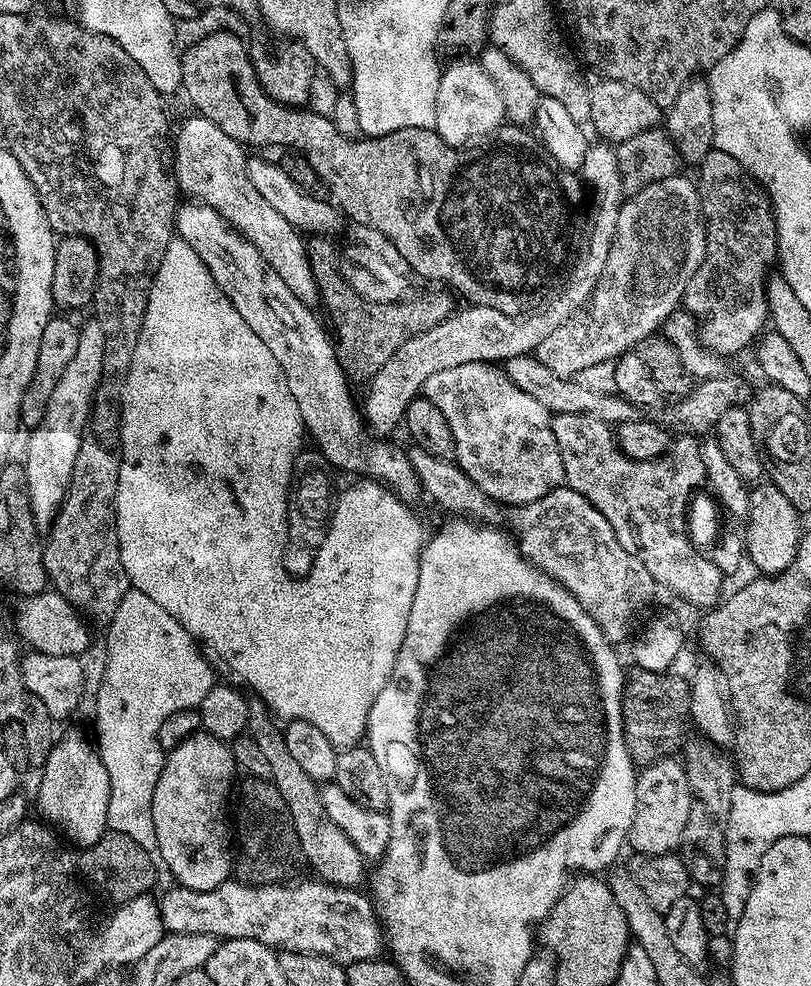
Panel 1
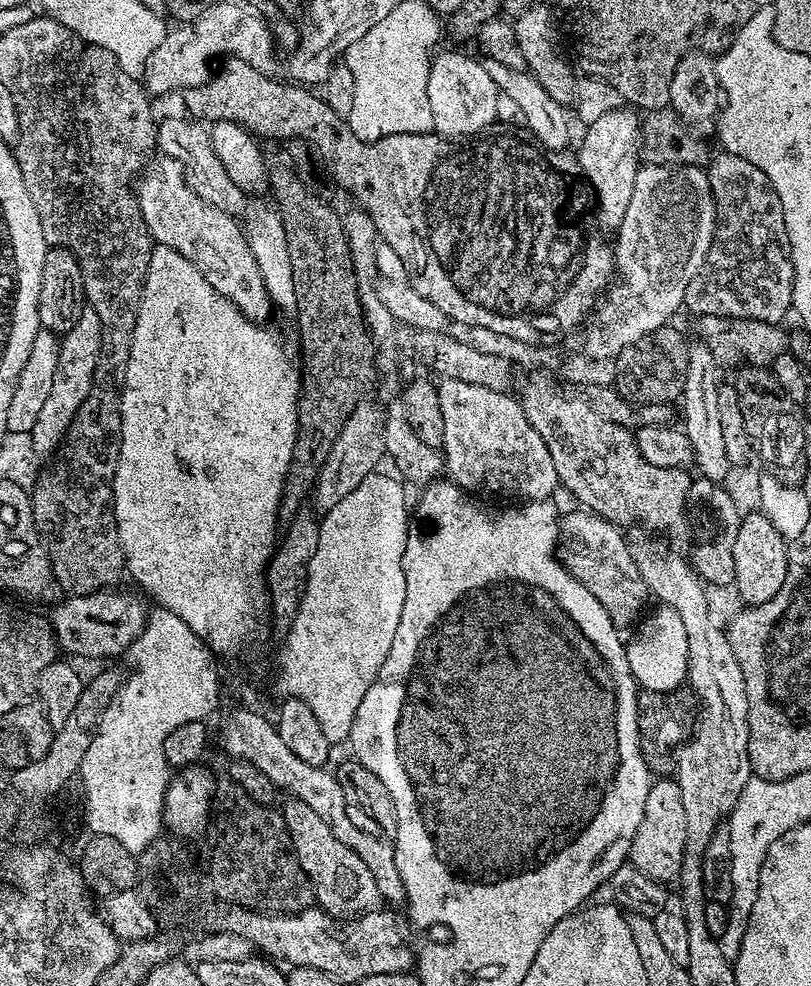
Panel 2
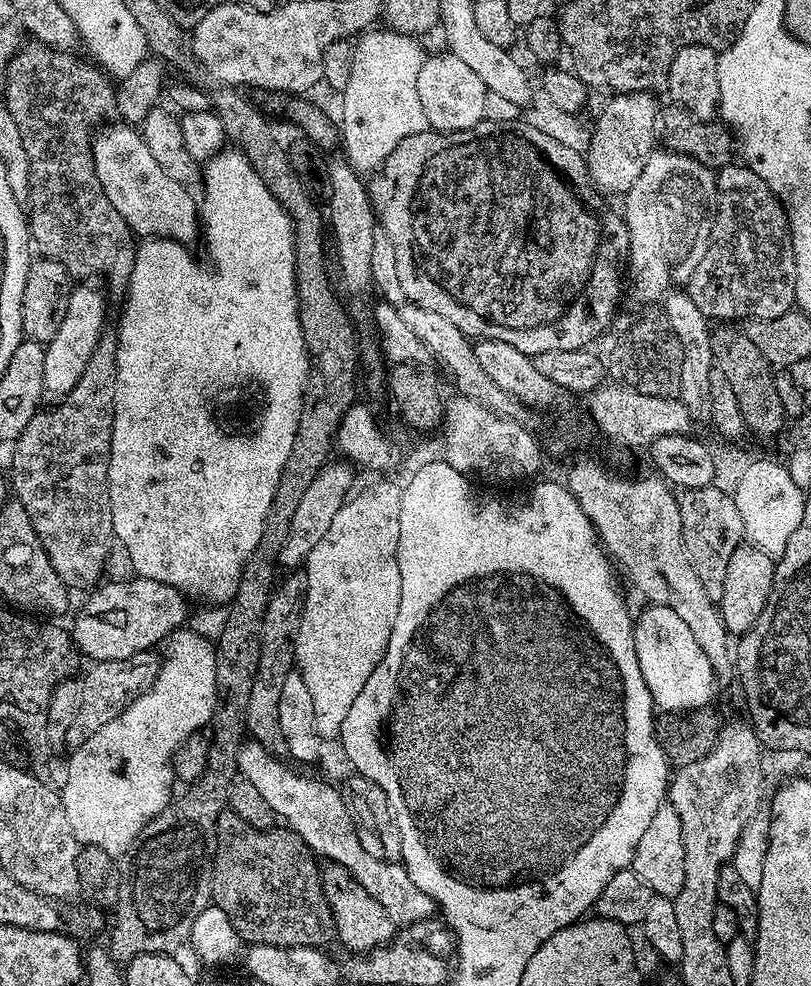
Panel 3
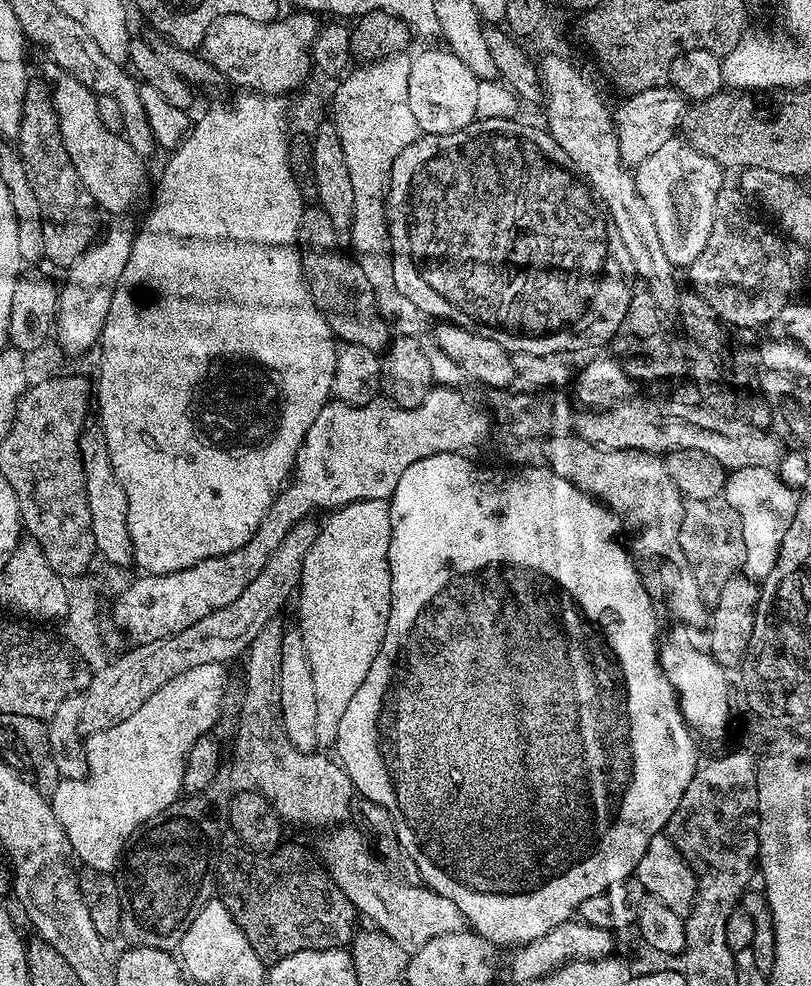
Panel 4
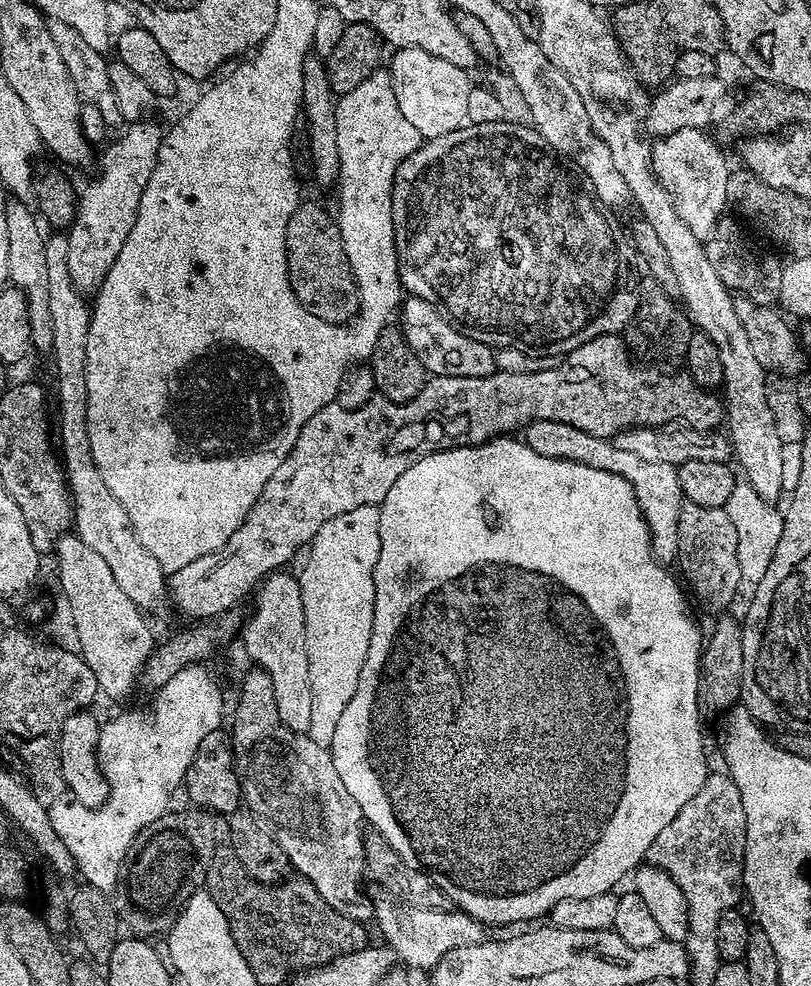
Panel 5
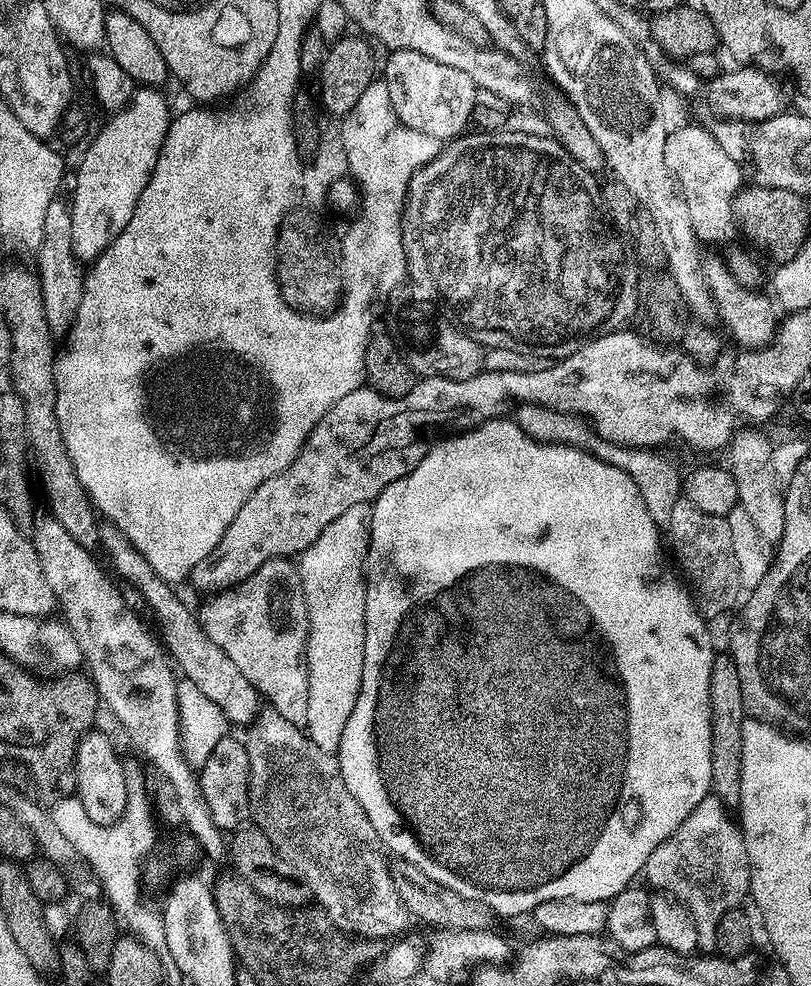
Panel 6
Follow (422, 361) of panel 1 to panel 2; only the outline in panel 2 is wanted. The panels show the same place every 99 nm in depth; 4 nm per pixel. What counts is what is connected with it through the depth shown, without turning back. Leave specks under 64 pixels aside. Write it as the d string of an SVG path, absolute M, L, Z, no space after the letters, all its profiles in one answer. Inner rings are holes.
M621 106L610 110L610 114L602 114L602 118L583 129L584 137L580 140L578 159L591 191L596 191L596 202L600 206L598 224L601 229L619 228L622 218L626 218L627 208L630 207L636 171L642 167L640 121L641 117L631 107ZM366 398L354 408L353 414L346 420L342 432L334 442L333 449L327 454L326 462L323 463L319 477L316 479L316 487L312 496L320 508L325 512L332 509L346 498L347 494L356 490L362 479L375 473L375 468L380 460L386 456L386 438L384 437L384 412L383 409Z

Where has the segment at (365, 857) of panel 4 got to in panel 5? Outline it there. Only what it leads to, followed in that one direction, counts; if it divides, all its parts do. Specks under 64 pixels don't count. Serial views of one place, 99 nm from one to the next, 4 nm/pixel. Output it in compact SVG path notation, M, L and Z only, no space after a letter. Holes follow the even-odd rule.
M392 898L383 899L375 901L374 924L380 927L380 932L384 935L383 943L401 961L405 960L403 963L409 969L431 970L450 950L458 946L477 944L486 938L485 925L466 912L443 908L415 908L412 904L397 902Z

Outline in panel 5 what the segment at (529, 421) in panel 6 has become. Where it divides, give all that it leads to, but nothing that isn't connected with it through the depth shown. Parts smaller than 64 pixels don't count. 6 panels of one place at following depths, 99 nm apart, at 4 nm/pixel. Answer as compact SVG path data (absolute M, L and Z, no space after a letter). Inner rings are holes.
M531 420L522 429L522 439L542 458L558 458L573 460L586 466L594 466L598 470L606 470L610 474L618 474L630 482L634 494L638 498L638 506L644 515L646 526L650 530L652 550L656 559L661 562L676 560L678 550L678 514L680 505L684 503L682 486L678 482L676 468L662 462L646 462L646 458L637 458L630 450L618 450L611 442L598 438L586 430L578 430L578 426L570 426L566 422L553 420Z

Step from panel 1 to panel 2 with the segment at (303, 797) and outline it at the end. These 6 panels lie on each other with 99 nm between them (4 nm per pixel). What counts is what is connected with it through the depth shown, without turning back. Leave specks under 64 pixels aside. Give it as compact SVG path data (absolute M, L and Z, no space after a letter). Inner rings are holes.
M290 798L286 802L286 826L289 827L290 842L294 842L294 854L308 875L312 884L312 895L315 903L335 918L359 918L366 912L377 911L381 907L378 882L370 874L370 866L346 846L338 842L334 830L310 810L301 800Z

